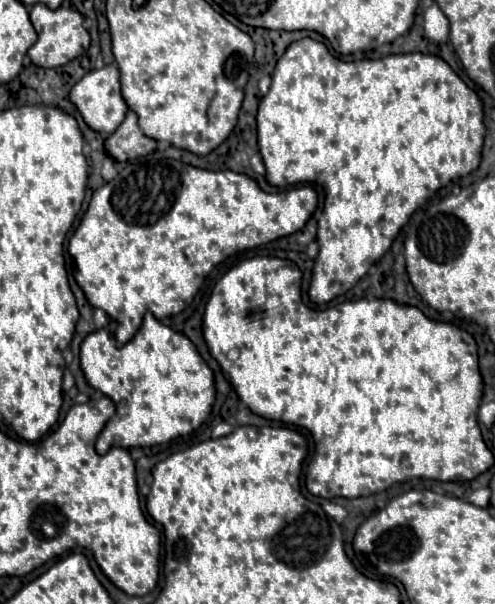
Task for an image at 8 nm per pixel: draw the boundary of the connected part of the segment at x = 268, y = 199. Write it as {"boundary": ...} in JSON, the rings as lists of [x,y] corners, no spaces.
{"boundary":[[[149,155],[149,157],[141,157],[137,161],[131,161],[113,181],[105,183],[103,187],[99,187],[93,193],[89,209],[85,211],[79,227],[75,229],[75,233],[69,239],[67,251],[75,259],[75,281],[77,281],[77,285],[83,289],[87,301],[95,309],[103,309],[113,321],[117,321],[115,341],[117,341],[117,347],[123,347],[137,333],[137,329],[139,329],[139,325],[143,321],[143,315],[147,311],[151,311],[157,319],[163,319],[163,317],[179,313],[187,303],[193,301],[193,297],[199,291],[201,283],[205,281],[205,277],[211,273],[211,269],[215,265],[219,265],[221,261],[225,261],[233,253],[239,253],[239,251],[245,251],[245,249],[253,249],[253,247],[259,247],[263,243],[269,243],[269,241],[275,241],[279,237],[287,237],[287,235],[299,231],[307,223],[307,219],[315,211],[315,207],[317,207],[317,193],[315,193],[315,189],[311,189],[307,185],[293,187],[293,189],[281,191],[281,193],[265,193],[265,191],[259,189],[259,185],[253,179],[249,179],[247,175],[241,175],[241,173],[233,173],[233,171],[205,171],[205,169],[197,169],[197,167],[185,165],[181,161],[175,161],[175,159],[159,159],[159,157],[151,157]]]}

